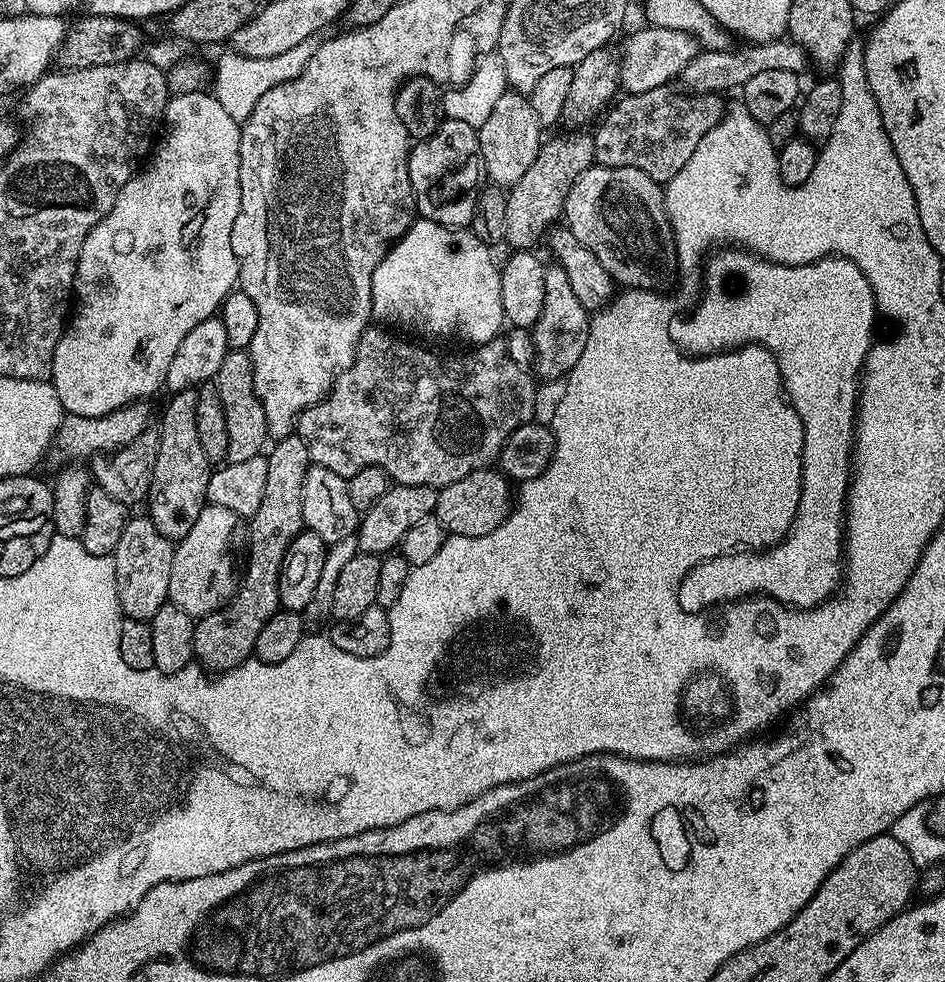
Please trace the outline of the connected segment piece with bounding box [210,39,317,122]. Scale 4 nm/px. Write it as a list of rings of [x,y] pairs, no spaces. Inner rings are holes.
[[[315,39],[302,42],[294,46],[294,50],[285,50],[282,54],[274,54],[274,58],[252,58],[244,56],[241,52],[229,50],[216,64],[216,77],[211,77],[211,91],[218,102],[222,102],[222,110],[230,114],[237,122],[243,122],[250,118],[250,114],[258,102],[279,84],[285,84],[292,80],[310,62],[310,58],[316,53],[317,41]]]

